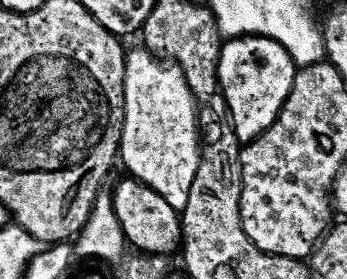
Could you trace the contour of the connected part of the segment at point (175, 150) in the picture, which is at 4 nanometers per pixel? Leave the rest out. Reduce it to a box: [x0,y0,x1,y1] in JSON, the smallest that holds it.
[118,49,201,211]

